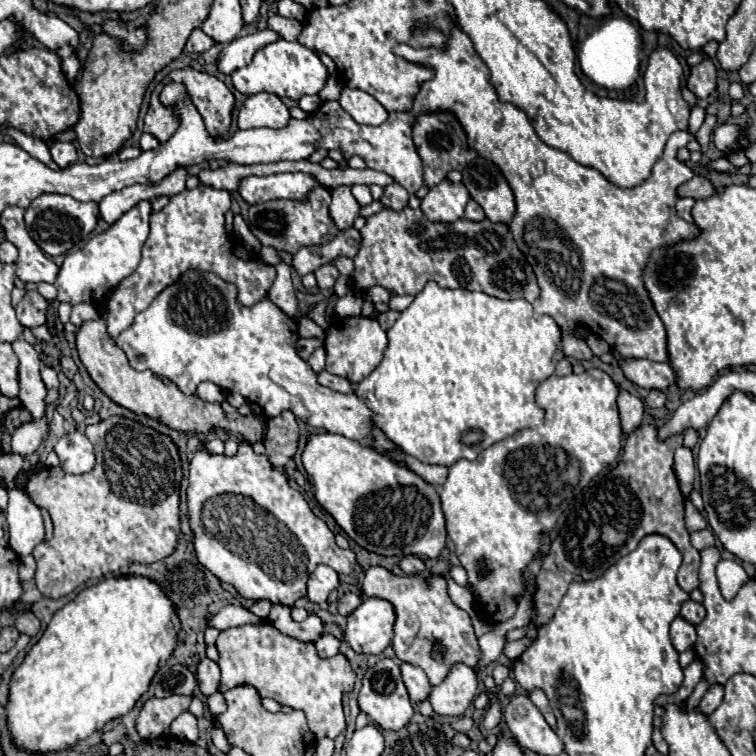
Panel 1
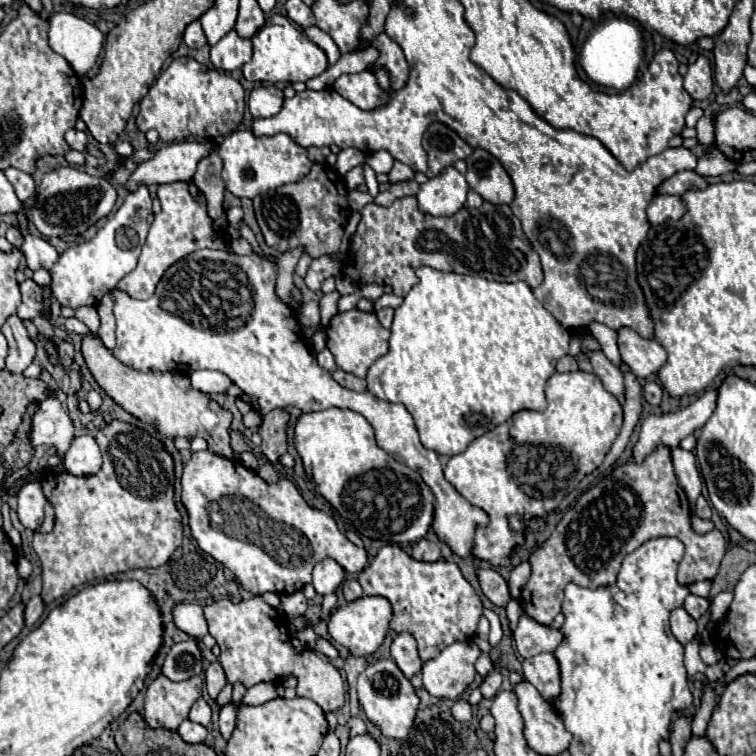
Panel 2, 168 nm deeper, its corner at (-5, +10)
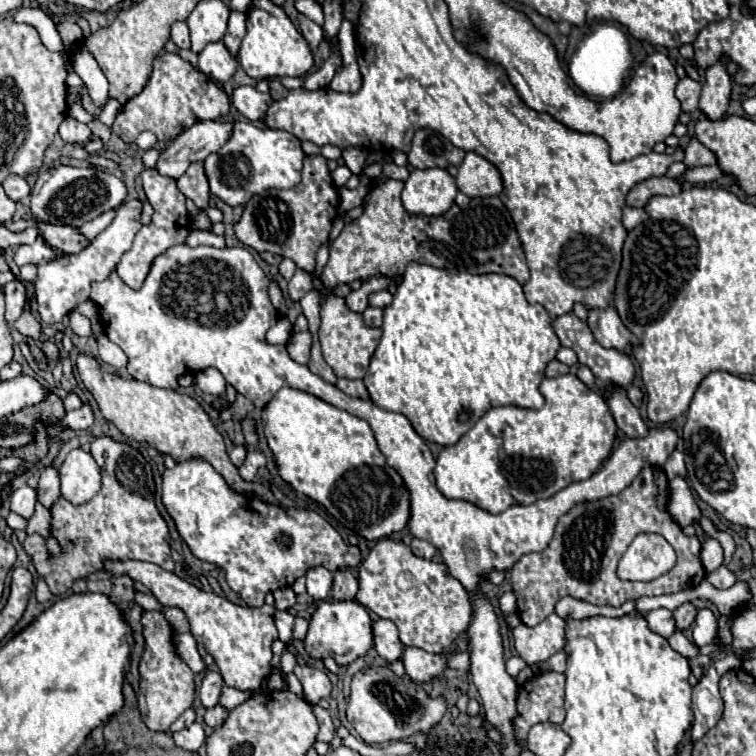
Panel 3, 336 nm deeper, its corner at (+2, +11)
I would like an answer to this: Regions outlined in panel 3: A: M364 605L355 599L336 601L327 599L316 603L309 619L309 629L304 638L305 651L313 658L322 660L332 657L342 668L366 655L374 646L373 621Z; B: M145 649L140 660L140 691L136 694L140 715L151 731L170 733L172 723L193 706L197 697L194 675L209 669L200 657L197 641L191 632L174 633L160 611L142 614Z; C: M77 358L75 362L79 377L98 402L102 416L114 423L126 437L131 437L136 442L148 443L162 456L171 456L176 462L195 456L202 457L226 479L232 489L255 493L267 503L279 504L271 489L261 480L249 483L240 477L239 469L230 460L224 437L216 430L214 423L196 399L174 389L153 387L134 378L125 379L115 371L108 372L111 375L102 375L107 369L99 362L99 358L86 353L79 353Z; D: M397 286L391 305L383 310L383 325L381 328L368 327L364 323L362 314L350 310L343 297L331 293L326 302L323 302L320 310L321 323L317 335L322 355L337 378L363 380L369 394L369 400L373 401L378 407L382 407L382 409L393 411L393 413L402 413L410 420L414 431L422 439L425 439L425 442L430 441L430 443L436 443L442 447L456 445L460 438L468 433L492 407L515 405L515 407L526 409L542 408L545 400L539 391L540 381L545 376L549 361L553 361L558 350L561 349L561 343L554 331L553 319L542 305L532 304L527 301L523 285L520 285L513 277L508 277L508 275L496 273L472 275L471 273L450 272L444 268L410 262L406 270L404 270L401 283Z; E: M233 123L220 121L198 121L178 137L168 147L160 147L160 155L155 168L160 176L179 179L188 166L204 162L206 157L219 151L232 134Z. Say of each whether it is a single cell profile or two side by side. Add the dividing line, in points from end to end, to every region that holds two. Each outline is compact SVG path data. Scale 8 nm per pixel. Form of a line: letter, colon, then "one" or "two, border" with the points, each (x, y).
A: one
B: two, border (174, 633), (172, 635), (172, 644), (176, 654), (195, 673)
C: one
D: two, border (381, 328), (381, 337), (369, 358), (363, 379)
E: one

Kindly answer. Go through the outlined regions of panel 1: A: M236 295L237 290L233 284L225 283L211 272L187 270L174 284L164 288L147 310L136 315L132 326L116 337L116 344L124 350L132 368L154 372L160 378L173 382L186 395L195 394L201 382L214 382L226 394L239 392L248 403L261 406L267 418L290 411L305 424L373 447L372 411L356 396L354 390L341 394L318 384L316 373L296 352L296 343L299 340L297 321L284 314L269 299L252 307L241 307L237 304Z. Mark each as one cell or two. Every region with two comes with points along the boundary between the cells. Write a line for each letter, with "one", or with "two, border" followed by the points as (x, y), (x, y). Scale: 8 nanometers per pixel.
A: one

